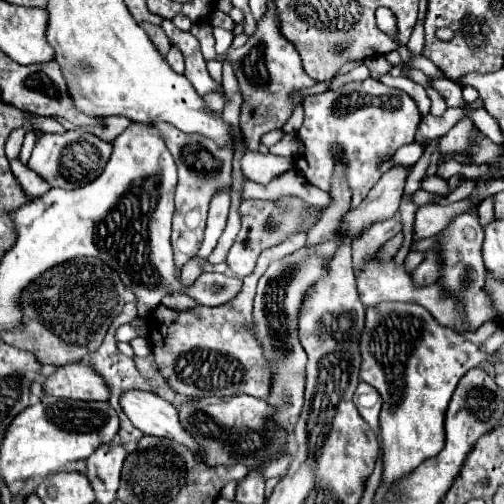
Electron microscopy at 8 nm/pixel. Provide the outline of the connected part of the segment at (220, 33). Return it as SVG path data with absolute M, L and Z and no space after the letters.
M213 27L213 37L217 41L215 49L217 49L217 55L221 55L233 41L233 33L231 31L225 31L225 29L219 29L219 27Z

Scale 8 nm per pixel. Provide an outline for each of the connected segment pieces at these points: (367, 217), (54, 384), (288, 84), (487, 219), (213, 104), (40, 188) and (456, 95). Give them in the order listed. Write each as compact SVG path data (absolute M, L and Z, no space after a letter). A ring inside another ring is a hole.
M393 165L387 173L383 173L379 183L363 199L361 207L357 207L345 215L341 229L349 231L355 239L373 221L393 217L399 209L399 199L403 195L403 187L405 187L409 169L411 167L405 167L405 165Z
M73 361L59 367L43 383L43 393L67 399L107 401L111 391L105 379L99 373L95 373L95 369L87 361Z
M269 3L269 11L257 25L255 35L241 47L229 49L221 55L221 61L233 65L235 77L239 81L243 105L241 105L241 129L247 137L251 149L259 147L259 141L265 133L281 129L291 117L299 101L293 101L291 95L303 87L313 87L315 81L303 71L297 49L279 33L279 21L275 21L275 5Z
M487 197L483 203L479 203L479 209L477 209L477 217L479 217L479 223L481 227L489 225L493 217L493 197Z
M211 91L205 95L205 101L207 101L207 107L209 109L215 109L215 113L221 113L223 111L223 95L219 91Z
M17 157L17 159L11 159L9 165L11 165L13 175L17 177L17 181L19 181L21 187L23 187L23 191L25 191L29 197L41 197L43 193L47 193L47 191L51 189L51 185L49 185L47 181L43 181L35 171L31 171L27 165L23 165L23 163L19 161L19 157Z
M431 79L431 85L445 97L449 107L461 107L461 109L467 107L467 103L461 95L461 87L455 85L453 81L449 81L449 79Z

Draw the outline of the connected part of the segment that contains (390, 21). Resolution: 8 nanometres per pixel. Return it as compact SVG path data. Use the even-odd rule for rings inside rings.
M379 9L379 13L377 13L377 25L385 33L395 33L395 19L391 17L389 9Z

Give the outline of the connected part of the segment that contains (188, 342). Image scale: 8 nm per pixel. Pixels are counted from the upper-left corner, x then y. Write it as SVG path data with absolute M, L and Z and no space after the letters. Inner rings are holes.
M307 229L291 235L281 245L265 249L255 265L255 271L243 279L243 287L235 301L217 307L195 307L187 311L175 311L167 307L157 307L151 317L151 343L153 355L161 369L161 375L169 381L171 389L187 397L211 397L211 395L253 395L267 399L271 389L271 371L267 369L263 347L253 331L253 297L259 277L267 267L295 253L305 245ZM199 315L199 317L197 317Z

